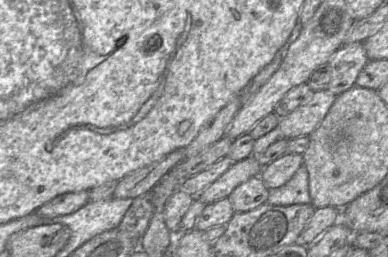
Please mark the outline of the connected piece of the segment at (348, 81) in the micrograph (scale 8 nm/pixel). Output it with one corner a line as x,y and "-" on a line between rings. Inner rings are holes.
363,43
342,45
326,64
331,75
327,89
336,96
349,90
355,85
359,73
368,62

